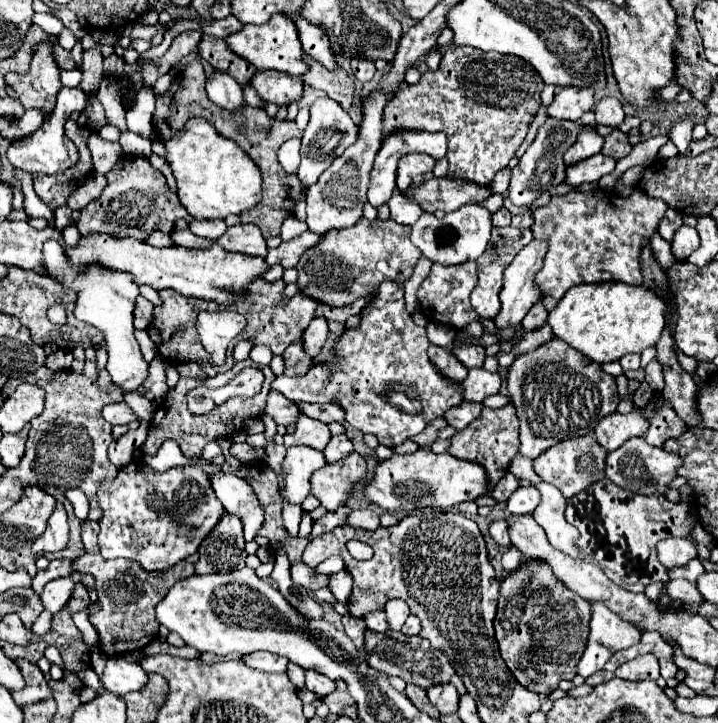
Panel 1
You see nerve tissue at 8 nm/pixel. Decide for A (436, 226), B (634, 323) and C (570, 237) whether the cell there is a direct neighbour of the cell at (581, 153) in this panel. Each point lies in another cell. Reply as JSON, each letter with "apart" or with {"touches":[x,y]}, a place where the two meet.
{"A":"apart","B":"apart","C":"apart"}

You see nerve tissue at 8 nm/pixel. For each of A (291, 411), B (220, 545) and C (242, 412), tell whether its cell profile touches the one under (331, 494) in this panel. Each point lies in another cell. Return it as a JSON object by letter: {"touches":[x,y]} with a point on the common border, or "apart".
{"A":"apart","B":"apart","C":"apart"}

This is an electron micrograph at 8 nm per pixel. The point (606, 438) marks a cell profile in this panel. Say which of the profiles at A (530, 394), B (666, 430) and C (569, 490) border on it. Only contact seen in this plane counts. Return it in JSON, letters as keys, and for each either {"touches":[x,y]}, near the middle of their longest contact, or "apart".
{"A":{"touches":[600,420]},"B":{"touches":[648,424]},"C":{"touches":[599,444]}}

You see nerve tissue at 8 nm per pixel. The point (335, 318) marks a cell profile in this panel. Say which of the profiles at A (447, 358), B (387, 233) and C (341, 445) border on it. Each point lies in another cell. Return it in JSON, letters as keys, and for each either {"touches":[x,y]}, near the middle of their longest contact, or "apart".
{"A":"apart","B":{"touches":[331,305]},"C":"apart"}

